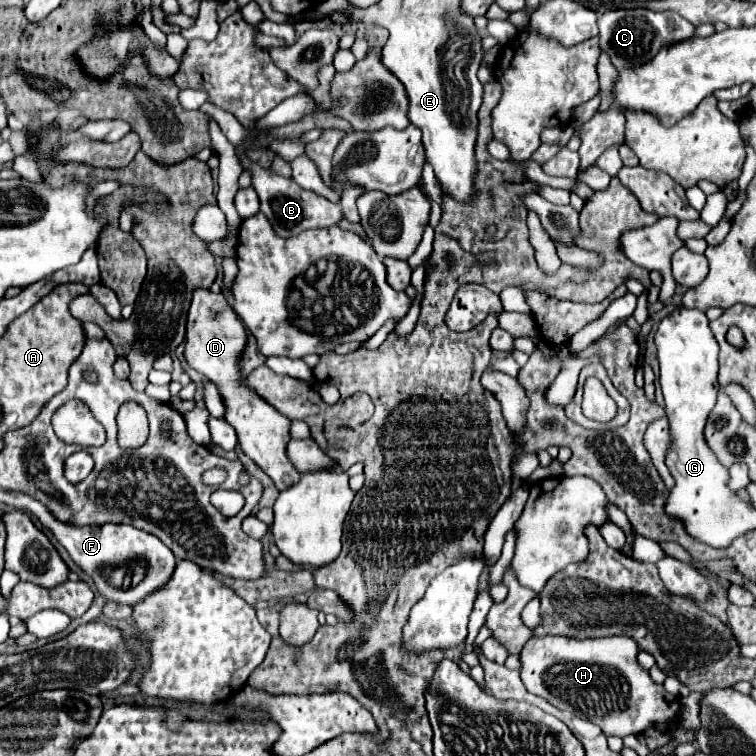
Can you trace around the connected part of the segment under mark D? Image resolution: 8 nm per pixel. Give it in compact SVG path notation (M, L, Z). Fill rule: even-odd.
M195 288L191 308L189 308L189 318L187 318L185 358L191 368L205 374L209 380L213 380L219 386L221 396L227 404L225 418L235 428L241 450L273 480L277 490L283 492L289 486L297 484L297 480L301 478L301 474L297 472L297 468L287 456L287 444L291 440L289 434L291 420L287 420L265 400L261 400L255 392L251 392L241 384L237 362L245 348L245 342L247 342L245 328L233 314L227 298L223 294L213 294L207 288Z

